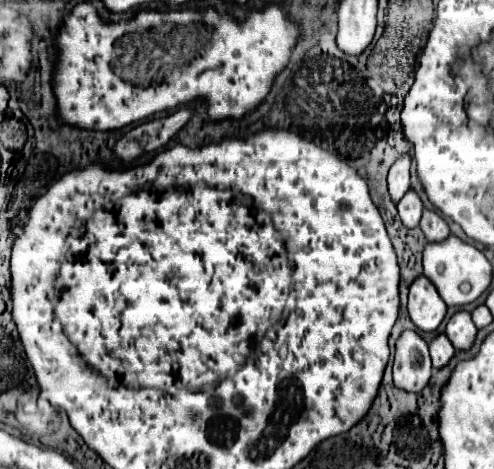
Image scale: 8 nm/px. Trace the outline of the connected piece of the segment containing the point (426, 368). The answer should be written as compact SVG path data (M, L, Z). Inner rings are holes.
M414 330L402 332L396 342L394 386L404 392L422 392L430 382L430 368L428 344Z

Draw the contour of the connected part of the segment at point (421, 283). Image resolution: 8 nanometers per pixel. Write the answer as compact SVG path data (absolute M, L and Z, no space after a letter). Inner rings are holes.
M420 276L412 282L408 294L408 314L416 328L422 332L434 332L444 320L446 310L448 306L444 300L440 300L440 294L426 276Z

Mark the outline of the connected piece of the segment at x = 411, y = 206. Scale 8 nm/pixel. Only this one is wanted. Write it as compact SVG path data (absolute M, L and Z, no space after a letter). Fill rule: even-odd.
M408 190L408 196L404 196L404 200L400 200L398 204L398 214L406 228L416 228L420 224L422 210L422 202L414 190Z

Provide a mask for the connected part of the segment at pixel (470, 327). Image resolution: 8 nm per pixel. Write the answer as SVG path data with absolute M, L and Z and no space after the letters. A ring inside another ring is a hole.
M456 312L446 326L446 336L456 350L470 350L476 340L476 332L478 330L468 312Z

